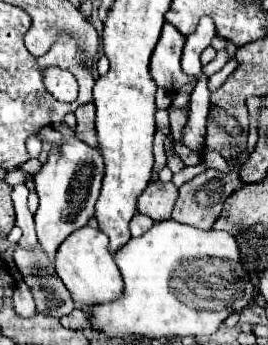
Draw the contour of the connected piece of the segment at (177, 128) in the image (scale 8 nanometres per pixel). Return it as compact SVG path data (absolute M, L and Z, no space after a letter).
M168 108L168 116L170 116L170 128L172 128L172 138L176 142L180 142L180 136L182 136L182 128L190 116L190 112L184 112L184 110L174 110L174 108Z

